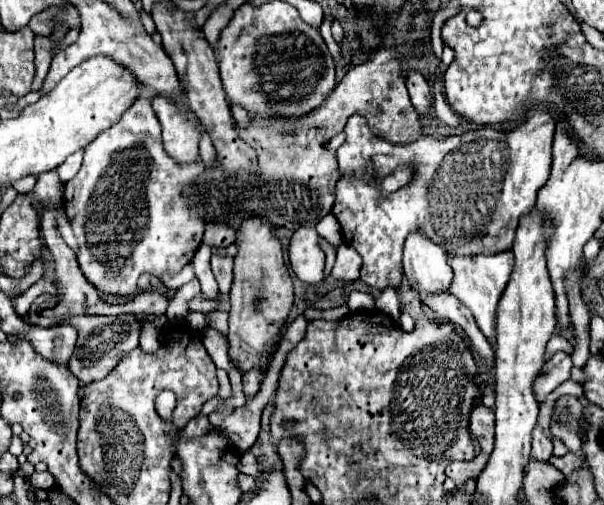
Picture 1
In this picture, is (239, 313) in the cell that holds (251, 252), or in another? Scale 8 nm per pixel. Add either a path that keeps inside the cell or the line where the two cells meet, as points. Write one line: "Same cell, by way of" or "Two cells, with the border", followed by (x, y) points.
Same cell, by way of (237, 298)

